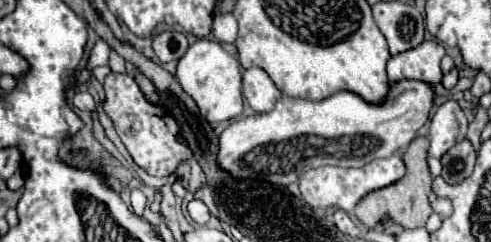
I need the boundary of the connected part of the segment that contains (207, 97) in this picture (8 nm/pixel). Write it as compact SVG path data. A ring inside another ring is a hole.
M201 38L189 46L189 50L179 58L177 80L181 88L197 102L201 114L213 124L237 118L243 112L241 98L241 64L237 58L227 54L223 46L215 40Z

